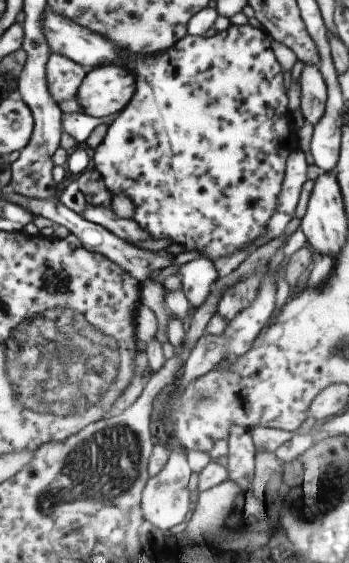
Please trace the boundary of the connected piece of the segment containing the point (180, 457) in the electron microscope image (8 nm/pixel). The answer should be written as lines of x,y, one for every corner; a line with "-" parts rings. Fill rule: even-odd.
173,442
170,445
170,455
165,467
157,475
148,478
149,481
147,481
142,491
140,506
144,519
166,533
178,523
186,521
191,514
192,502
187,484
192,472
187,463
186,452
183,446

